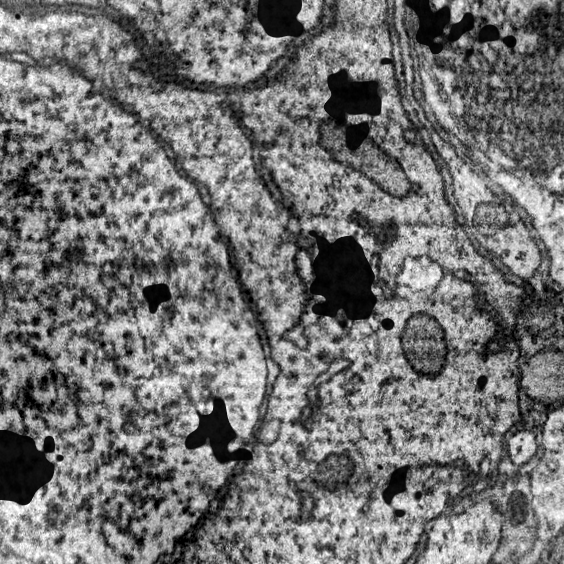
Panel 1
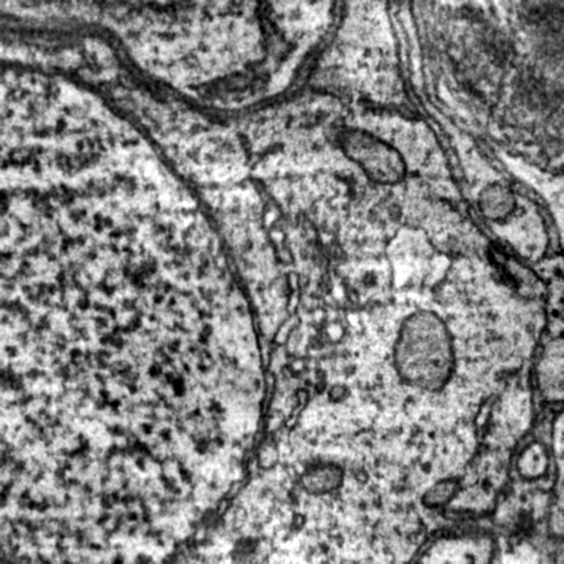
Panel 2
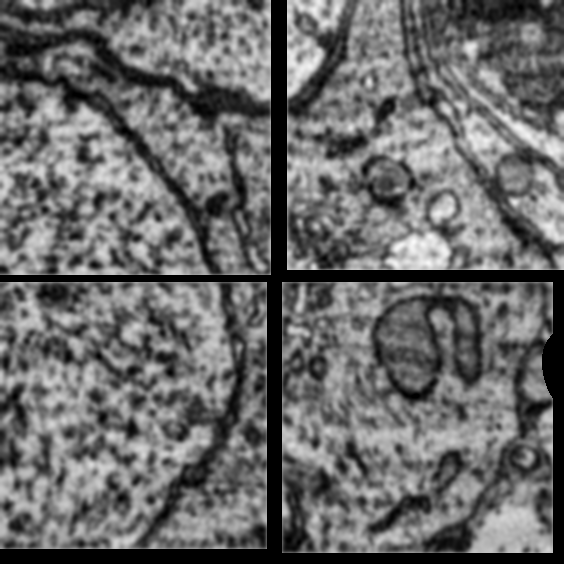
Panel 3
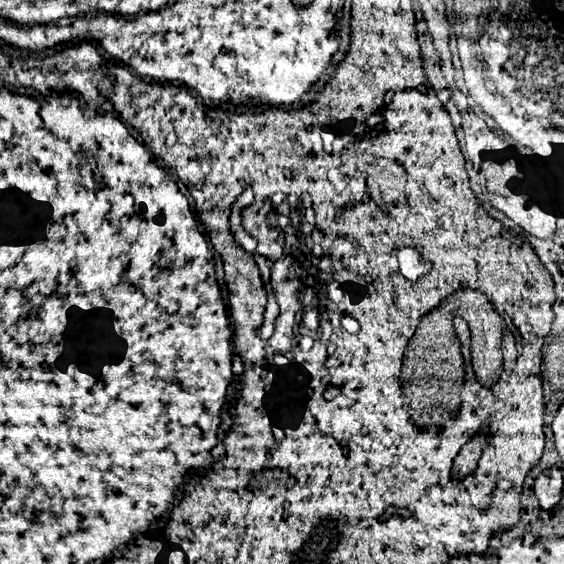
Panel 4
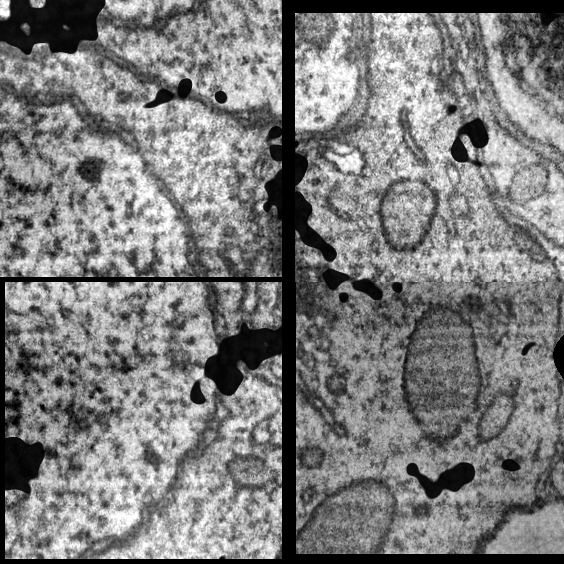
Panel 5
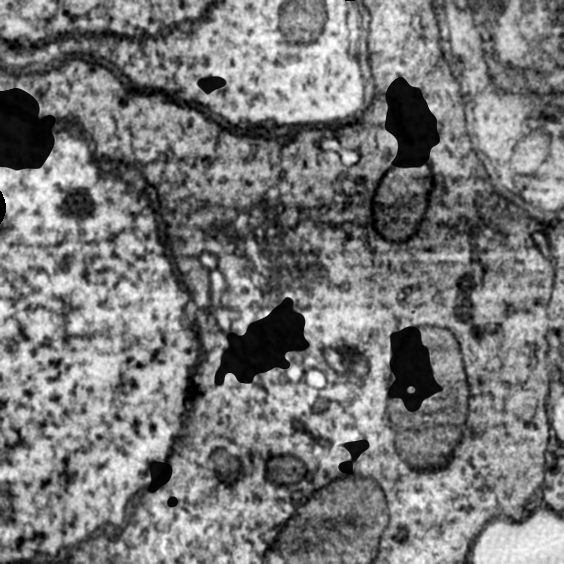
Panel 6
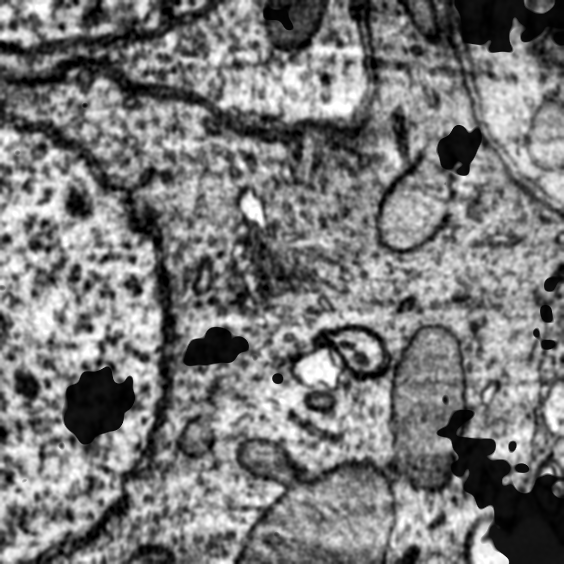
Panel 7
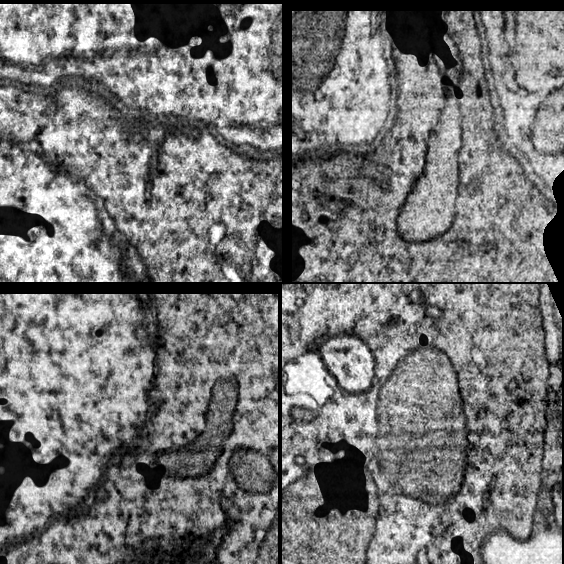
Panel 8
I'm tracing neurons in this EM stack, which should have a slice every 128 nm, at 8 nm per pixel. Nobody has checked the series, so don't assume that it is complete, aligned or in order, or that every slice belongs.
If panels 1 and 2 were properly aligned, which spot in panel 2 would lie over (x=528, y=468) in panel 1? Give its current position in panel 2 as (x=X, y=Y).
(x=534, y=481)

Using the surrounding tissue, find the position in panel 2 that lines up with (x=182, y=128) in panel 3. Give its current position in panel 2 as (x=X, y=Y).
(x=196, y=139)

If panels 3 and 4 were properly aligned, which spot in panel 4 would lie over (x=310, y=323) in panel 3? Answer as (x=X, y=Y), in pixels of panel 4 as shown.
(x=337, y=346)

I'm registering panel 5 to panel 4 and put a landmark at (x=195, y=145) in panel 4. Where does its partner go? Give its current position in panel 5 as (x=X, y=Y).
(x=192, y=144)

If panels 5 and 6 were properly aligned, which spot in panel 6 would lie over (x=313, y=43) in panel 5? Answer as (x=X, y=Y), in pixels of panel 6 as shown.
(x=301, y=30)

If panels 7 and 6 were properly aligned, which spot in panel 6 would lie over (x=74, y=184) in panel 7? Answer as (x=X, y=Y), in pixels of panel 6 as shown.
(x=75, y=187)

